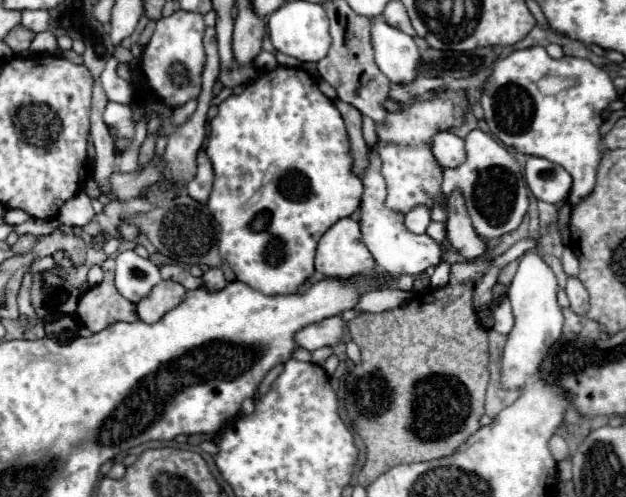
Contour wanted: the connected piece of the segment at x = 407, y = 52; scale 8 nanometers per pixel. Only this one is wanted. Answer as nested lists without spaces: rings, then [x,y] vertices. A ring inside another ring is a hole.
[[[374,17],[370,37],[376,65],[392,83],[414,81],[418,77],[416,65],[420,61],[420,51],[410,35],[390,27],[382,17]]]

